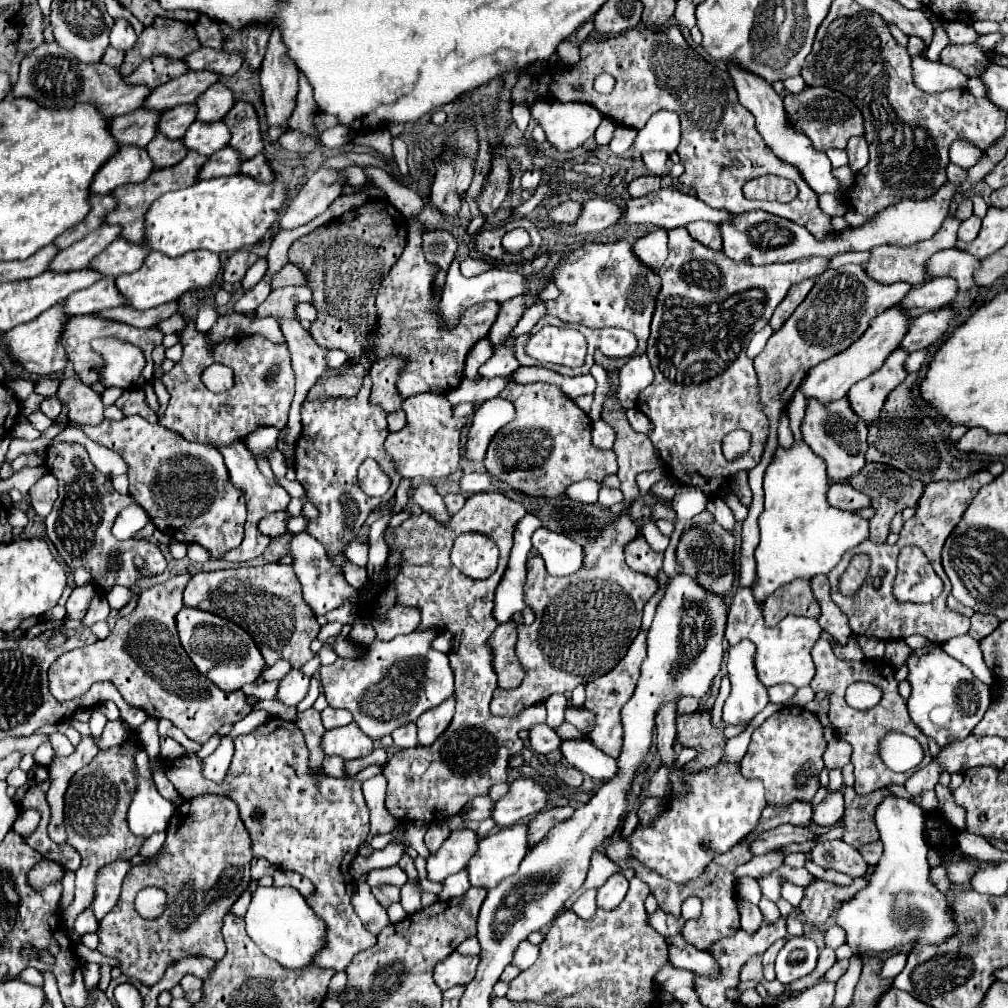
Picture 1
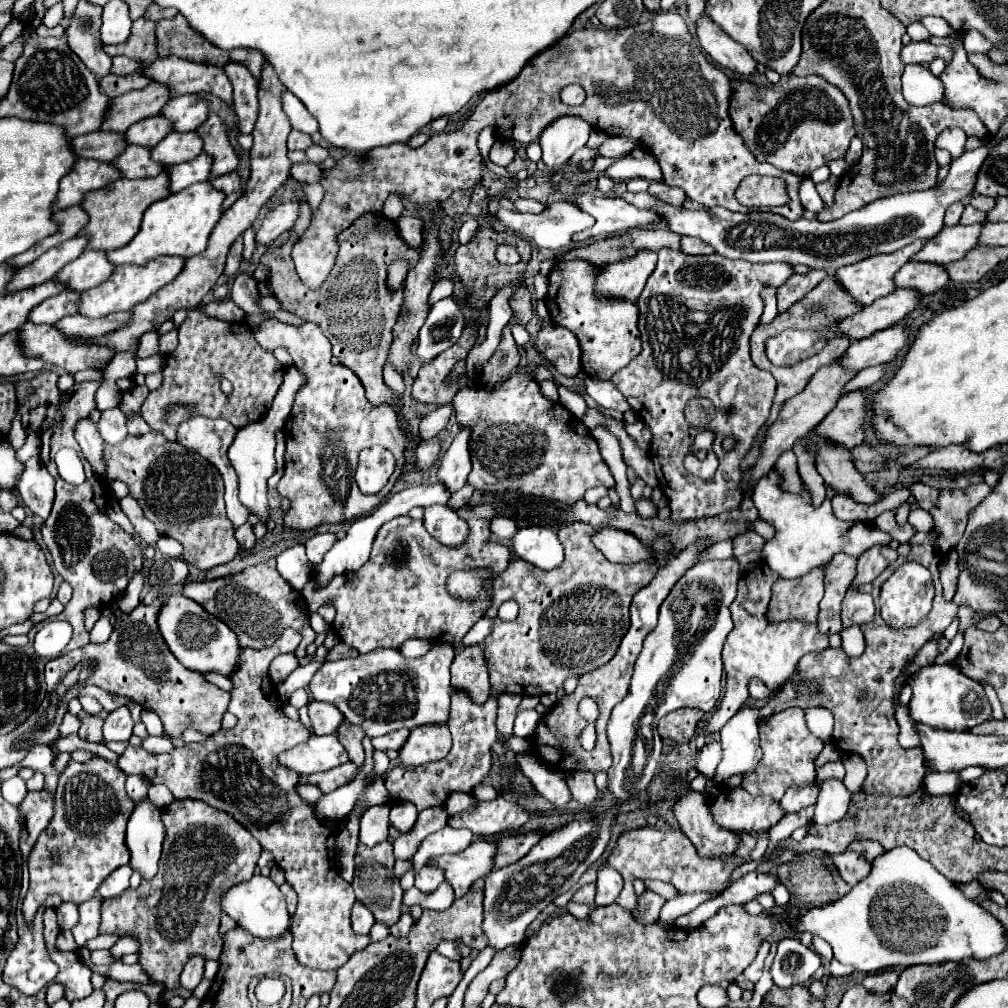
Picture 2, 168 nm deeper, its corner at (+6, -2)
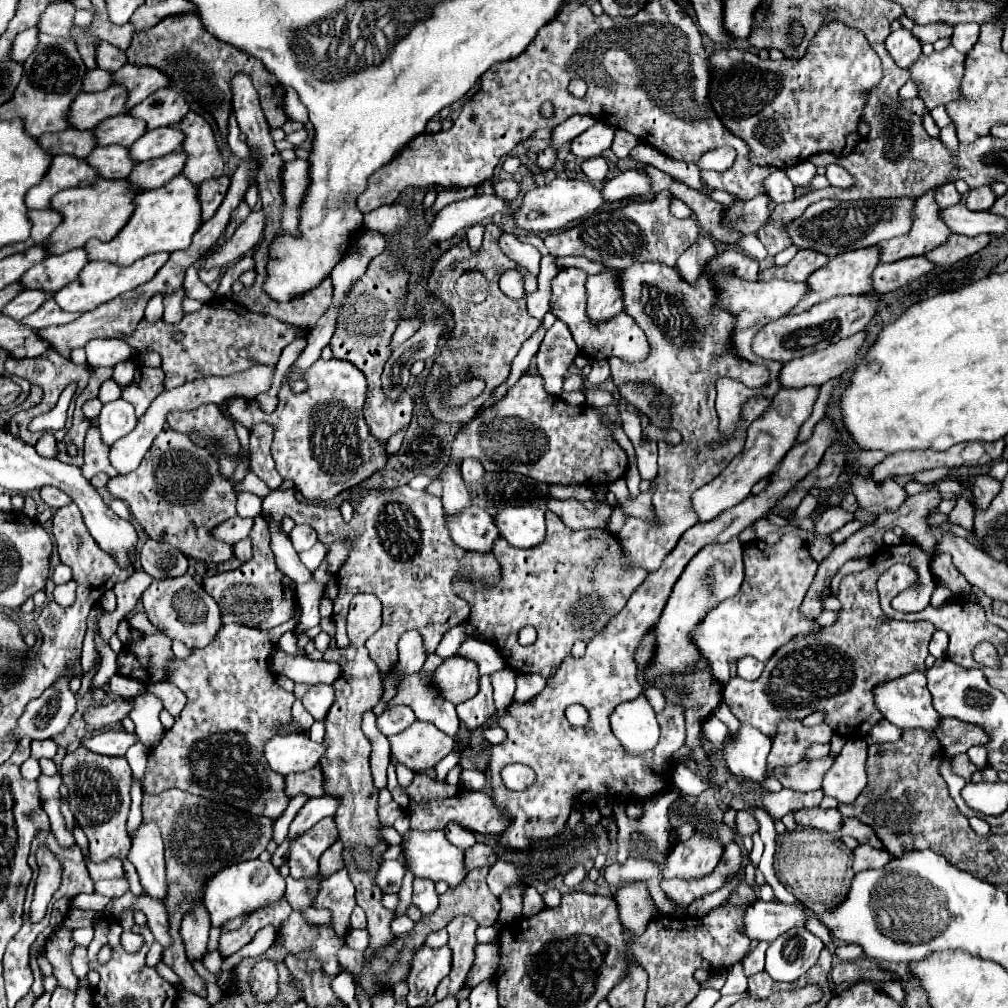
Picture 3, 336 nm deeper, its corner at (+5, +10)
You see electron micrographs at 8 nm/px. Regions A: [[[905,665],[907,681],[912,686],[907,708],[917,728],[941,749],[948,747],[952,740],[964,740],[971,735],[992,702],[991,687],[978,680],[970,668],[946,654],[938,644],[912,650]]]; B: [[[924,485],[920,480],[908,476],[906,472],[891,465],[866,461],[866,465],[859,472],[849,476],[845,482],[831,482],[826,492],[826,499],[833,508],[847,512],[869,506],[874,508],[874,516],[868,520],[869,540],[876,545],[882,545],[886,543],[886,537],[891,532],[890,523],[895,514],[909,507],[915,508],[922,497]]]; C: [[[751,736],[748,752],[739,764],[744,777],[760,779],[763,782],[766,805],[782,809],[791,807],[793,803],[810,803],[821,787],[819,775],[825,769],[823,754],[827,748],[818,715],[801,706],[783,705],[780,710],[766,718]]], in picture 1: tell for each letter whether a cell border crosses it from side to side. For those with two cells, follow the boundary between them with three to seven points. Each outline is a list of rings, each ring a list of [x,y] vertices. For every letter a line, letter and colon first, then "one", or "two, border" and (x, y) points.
A: one
B: two, border (844, 482), (861, 491), (869, 499), (870, 505)
C: one

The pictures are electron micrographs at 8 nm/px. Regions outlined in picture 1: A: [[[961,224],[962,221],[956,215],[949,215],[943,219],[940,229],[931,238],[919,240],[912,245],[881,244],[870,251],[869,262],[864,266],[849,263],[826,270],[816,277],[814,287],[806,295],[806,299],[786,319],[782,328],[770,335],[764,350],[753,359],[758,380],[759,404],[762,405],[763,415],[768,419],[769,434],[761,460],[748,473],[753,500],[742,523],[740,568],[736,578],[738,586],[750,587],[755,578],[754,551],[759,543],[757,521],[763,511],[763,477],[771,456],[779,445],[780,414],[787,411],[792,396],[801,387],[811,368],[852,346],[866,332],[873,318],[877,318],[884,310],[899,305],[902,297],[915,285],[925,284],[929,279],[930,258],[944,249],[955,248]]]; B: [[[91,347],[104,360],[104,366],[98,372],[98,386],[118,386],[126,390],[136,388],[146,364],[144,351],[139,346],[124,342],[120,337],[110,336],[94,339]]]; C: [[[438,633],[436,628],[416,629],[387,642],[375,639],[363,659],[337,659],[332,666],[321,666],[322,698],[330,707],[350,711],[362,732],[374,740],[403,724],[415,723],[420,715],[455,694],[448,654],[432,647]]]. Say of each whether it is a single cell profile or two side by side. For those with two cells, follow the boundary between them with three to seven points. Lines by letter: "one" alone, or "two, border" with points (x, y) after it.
A: two, border (863, 266), (871, 277), (882, 283), (906, 281), (912, 286)
B: one
C: one

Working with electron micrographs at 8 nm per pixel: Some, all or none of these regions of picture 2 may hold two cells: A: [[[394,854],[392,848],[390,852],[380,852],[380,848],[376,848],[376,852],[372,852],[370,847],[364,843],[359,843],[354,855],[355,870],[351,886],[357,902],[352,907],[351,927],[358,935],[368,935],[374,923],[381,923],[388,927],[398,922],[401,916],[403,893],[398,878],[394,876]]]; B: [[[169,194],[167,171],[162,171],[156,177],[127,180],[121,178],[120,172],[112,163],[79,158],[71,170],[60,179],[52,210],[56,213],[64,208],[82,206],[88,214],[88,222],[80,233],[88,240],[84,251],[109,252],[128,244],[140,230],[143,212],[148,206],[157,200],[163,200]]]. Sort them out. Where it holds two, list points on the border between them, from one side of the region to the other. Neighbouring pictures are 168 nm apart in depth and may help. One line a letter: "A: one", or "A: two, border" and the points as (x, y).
A: two, border (357, 902), (360, 902), (367, 908), (375, 922)
B: two, border (121, 178), (108, 183), (104, 187), (89, 191), (81, 199), (80, 204)

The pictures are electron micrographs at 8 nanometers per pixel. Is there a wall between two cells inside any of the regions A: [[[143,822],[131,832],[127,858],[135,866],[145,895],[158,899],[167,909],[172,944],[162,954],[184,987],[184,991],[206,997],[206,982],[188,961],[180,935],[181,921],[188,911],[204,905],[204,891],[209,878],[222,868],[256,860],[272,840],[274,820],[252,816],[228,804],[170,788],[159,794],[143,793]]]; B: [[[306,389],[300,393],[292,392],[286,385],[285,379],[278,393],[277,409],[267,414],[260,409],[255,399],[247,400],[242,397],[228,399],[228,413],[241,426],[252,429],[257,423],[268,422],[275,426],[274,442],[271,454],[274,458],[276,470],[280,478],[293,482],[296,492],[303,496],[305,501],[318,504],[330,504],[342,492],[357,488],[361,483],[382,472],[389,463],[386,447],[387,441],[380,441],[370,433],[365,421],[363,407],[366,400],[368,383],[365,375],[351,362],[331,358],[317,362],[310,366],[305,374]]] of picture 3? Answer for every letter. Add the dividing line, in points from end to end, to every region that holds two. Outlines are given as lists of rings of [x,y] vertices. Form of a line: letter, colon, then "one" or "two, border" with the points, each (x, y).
A: two, border (143, 820), (152, 819), (157, 823), (163, 843), (167, 891), (159, 899)
B: one

